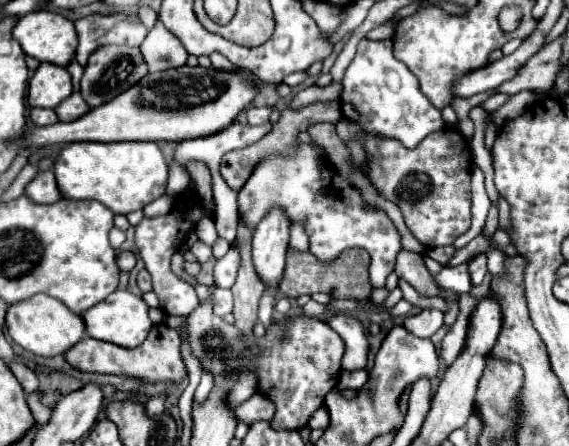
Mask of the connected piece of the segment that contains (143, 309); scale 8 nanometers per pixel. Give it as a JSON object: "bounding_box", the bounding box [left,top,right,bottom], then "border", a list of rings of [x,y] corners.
{"bounding_box":[82,291,152,347],"border":[[[114,291],[104,301],[96,303],[88,311],[84,311],[82,319],[86,325],[86,333],[92,339],[110,341],[120,347],[138,347],[146,339],[146,335],[152,327],[152,321],[148,317],[148,305],[142,301],[142,297],[132,295],[130,291]]]}

